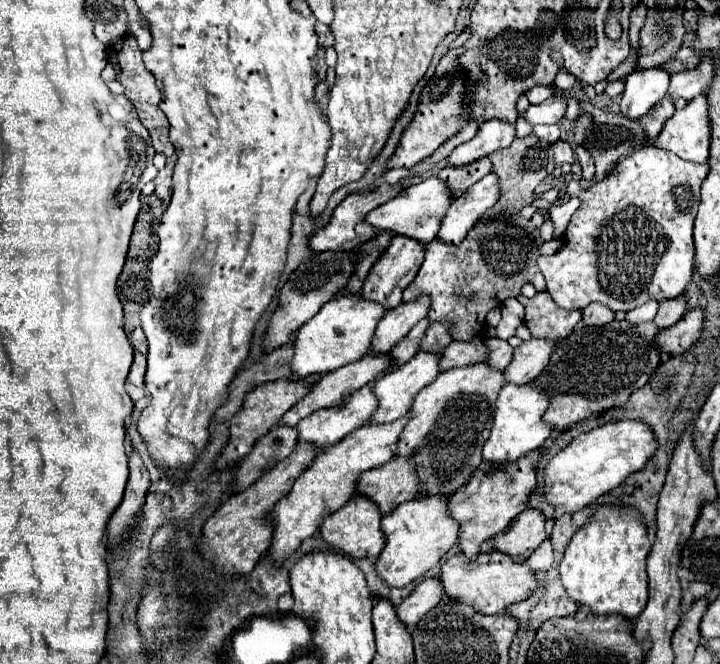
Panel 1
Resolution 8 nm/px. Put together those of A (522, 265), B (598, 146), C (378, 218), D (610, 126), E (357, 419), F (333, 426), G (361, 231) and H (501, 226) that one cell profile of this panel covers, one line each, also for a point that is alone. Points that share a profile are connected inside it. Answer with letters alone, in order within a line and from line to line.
A H
B D
C
E F
G

